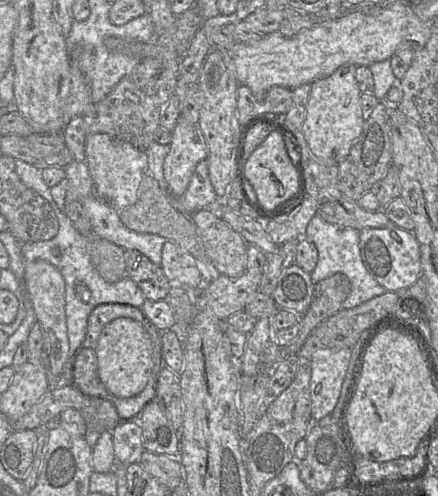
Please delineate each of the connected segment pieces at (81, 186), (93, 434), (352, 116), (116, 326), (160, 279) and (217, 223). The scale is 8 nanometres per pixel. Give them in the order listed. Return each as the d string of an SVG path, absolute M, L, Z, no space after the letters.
M72 161L66 168L67 178L50 188L52 199L57 208L64 210L65 199L83 201L94 194L94 185L85 162Z
M90 397L89 405L81 414L86 424L86 432L83 438L92 447L103 432L113 431L123 421L112 402L100 397Z
M343 65L330 76L311 83L303 135L313 156L327 165L338 165L350 153L360 136L365 115L360 104L361 90L356 80L355 65Z
M117 318L102 330L97 346L98 376L108 392L126 398L139 394L147 385L153 371L153 349L144 328L130 318Z
M128 250L126 251L126 271L146 299L166 299L172 283L165 276L160 265L154 264L139 251Z
M198 210L189 217L203 240L207 260L221 275L238 278L247 271L248 244L213 211Z

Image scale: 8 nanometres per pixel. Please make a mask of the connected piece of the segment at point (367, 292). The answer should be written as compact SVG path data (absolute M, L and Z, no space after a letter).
M315 215L309 222L305 239L312 242L318 250L318 261L310 273L311 280L317 284L334 274L346 276L350 282L350 293L342 303L342 309L352 309L360 304L387 292L366 269L359 249L360 231L351 227L338 226Z

